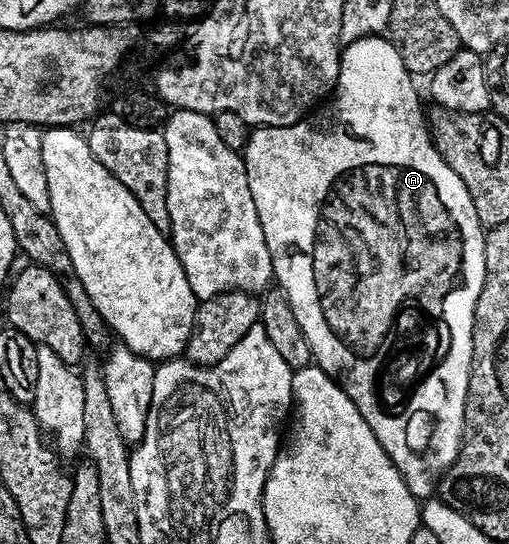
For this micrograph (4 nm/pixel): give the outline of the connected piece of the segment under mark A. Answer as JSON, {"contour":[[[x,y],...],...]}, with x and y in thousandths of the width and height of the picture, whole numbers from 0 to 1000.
{"contour":[[[739,64],[688,77],[672,92],[666,149],[654,165],[658,224],[652,230],[625,230],[613,219],[597,219],[582,230],[560,233],[513,230],[495,235],[473,287],[489,322],[489,351],[497,351],[497,373],[513,403],[513,425],[521,425],[538,515],[546,529],[564,537],[576,579],[583,579],[583,594],[591,594],[591,608],[599,608],[599,623],[607,623],[617,669],[637,678],[682,721],[701,756],[709,756],[717,778],[725,778],[741,814],[749,814],[796,881],[804,903],[819,917],[837,917],[857,904],[872,866],[898,844],[902,824],[910,820],[910,765],[925,688],[933,559],[945,542],[957,500],[951,415],[937,403],[937,388],[914,336],[898,314],[866,292],[859,270],[847,261],[843,222],[807,149],[813,149],[811,138],[796,123],[774,75]]]}

